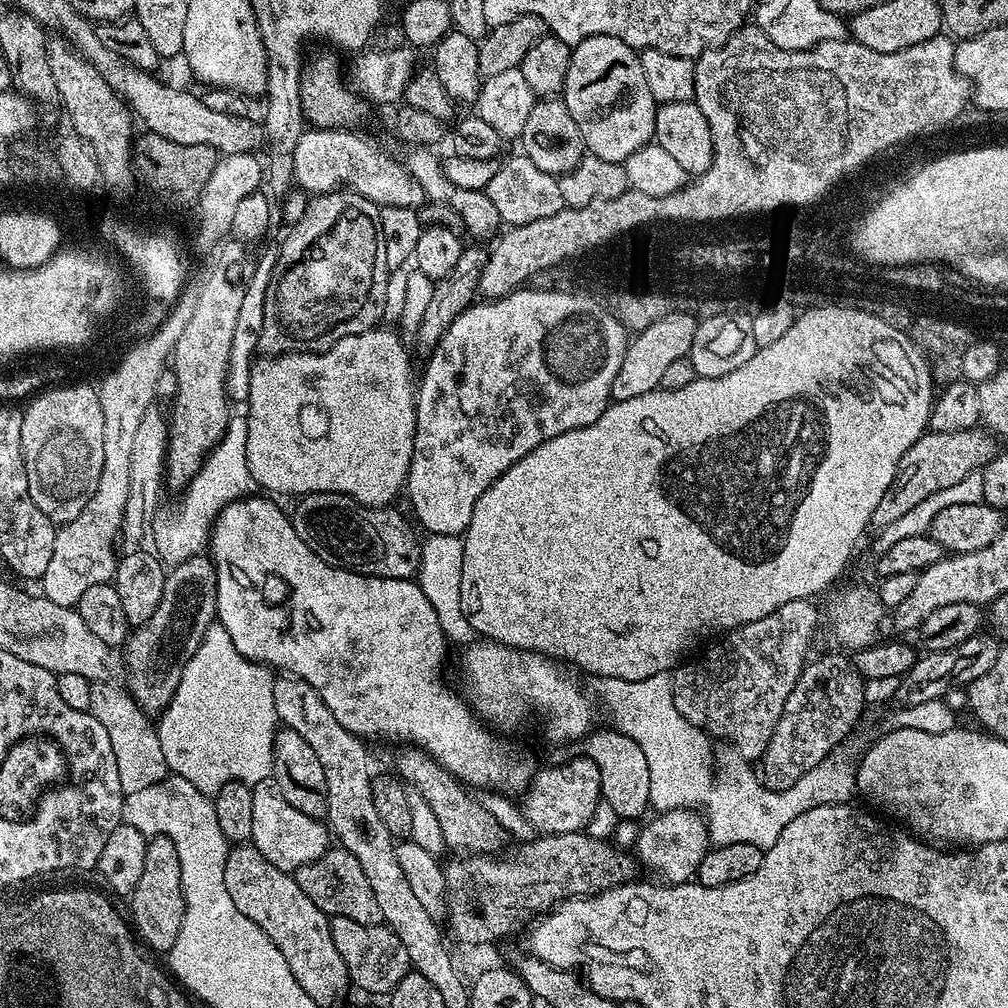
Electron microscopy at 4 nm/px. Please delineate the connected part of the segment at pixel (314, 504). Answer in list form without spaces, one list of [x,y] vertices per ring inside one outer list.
[[[311,492],[309,496],[299,497],[295,504],[296,509],[291,509],[290,512],[292,528],[298,534],[298,538],[302,538],[302,542],[306,542],[306,546],[310,546],[310,550],[314,550],[318,558],[322,558],[322,562],[363,576],[411,580],[417,575],[422,540],[421,537],[416,537],[417,529],[408,525],[409,517],[395,512],[395,507],[372,508],[368,504],[360,504],[351,496],[343,496],[337,492]]]

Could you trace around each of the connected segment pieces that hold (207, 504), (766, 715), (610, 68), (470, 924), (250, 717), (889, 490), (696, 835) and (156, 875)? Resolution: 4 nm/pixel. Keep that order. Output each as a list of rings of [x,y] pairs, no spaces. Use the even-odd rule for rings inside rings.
[[[233,415],[228,421],[228,429],[224,431],[224,439],[217,442],[215,448],[208,453],[208,458],[198,470],[198,474],[194,474],[188,487],[183,489],[181,496],[184,497],[181,498],[176,513],[165,524],[155,525],[154,552],[165,565],[175,566],[203,553],[209,543],[212,526],[221,510],[230,502],[241,499],[253,491],[254,481],[250,474],[250,466],[246,462],[247,437],[247,419],[243,415]]]
[[[811,599],[786,602],[786,606],[778,606],[774,614],[766,614],[766,618],[758,618],[758,622],[743,624],[721,635],[717,639],[720,641],[713,648],[706,649],[697,660],[681,663],[670,676],[678,714],[694,726],[703,728],[710,737],[727,742],[744,760],[759,761],[778,718],[784,712],[786,698],[790,698],[790,690],[794,690],[794,682],[798,682],[800,672],[809,659],[808,643],[816,632],[816,608],[812,604],[815,603]]]
[[[591,36],[572,48],[562,99],[570,110],[570,118],[578,122],[578,130],[584,139],[585,149],[606,162],[623,164],[630,158],[630,154],[634,154],[634,150],[649,143],[656,135],[654,122],[658,105],[654,94],[650,94],[650,86],[646,86],[646,74],[642,74],[640,52],[626,46],[626,42],[618,38]]]
[[[584,830],[553,836],[540,834],[532,841],[517,843],[515,847],[512,856],[464,854],[460,856],[461,860],[452,860],[443,865],[448,898],[446,924],[452,927],[458,943],[488,944],[499,936],[510,935],[523,920],[531,921],[537,914],[547,913],[564,900],[594,896],[597,892],[637,879],[637,861],[625,849],[589,836]]]
[[[213,622],[202,638],[202,646],[198,646],[182,670],[178,690],[164,711],[159,713],[160,722],[155,725],[169,773],[181,776],[211,798],[231,780],[253,785],[269,779],[273,775],[272,747],[278,731],[273,679],[273,673],[263,663],[244,657],[224,627]]]
[[[983,427],[967,428],[957,432],[925,431],[923,436],[902,454],[896,467],[894,482],[886,486],[886,494],[882,494],[882,502],[874,506],[871,527],[879,530],[890,526],[906,510],[914,510],[918,502],[926,502],[930,494],[938,494],[955,484],[961,484],[971,472],[980,472],[998,455],[997,437]]]
[[[671,808],[668,812],[661,812],[653,815],[653,820],[641,827],[638,838],[634,845],[634,856],[641,865],[644,864],[653,872],[657,881],[666,884],[687,884],[696,875],[698,862],[707,854],[710,847],[708,839],[708,827],[705,824],[705,817],[699,811],[691,808]]]
[[[153,835],[149,839],[146,846],[146,863],[142,869],[142,878],[138,878],[138,886],[131,894],[130,903],[132,903],[130,920],[139,939],[153,953],[168,953],[174,946],[174,938],[178,934],[178,930],[182,930],[182,918],[184,917],[182,871],[175,844],[170,837]]]

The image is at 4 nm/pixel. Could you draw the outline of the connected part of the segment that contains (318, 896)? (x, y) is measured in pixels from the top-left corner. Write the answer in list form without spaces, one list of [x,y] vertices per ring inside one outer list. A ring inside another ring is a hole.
[[[339,846],[329,847],[314,862],[306,862],[306,866],[297,868],[295,873],[298,886],[302,886],[302,894],[318,906],[329,918],[345,916],[354,922],[363,924],[381,923],[378,902],[374,898],[374,890],[370,890],[370,882],[366,882],[366,874],[362,874],[362,866],[358,866],[358,858]]]

